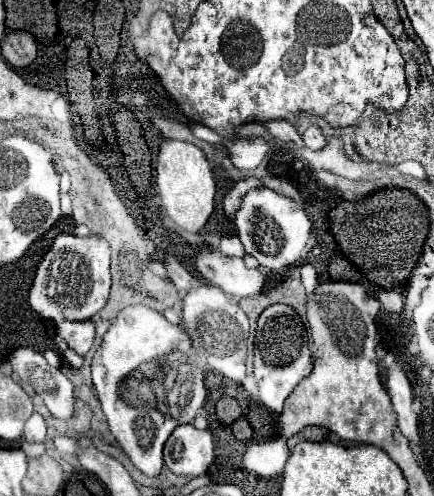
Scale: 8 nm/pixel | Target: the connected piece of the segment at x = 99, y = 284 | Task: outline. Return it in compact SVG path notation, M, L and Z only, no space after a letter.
M59 234L35 270L33 286L29 292L31 308L43 318L53 320L57 324L63 320L93 318L109 298L111 288L109 256L111 248L103 236L93 234L83 238L73 234Z

